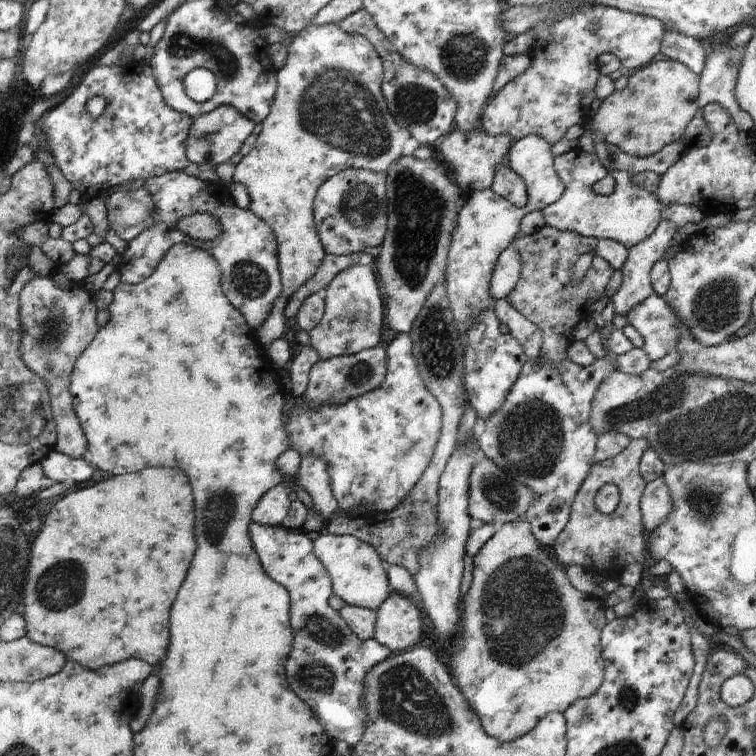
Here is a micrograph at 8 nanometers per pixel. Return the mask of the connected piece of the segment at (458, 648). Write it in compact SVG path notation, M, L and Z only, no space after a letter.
M516 520L516 522L509 522L498 526L496 534L473 557L472 572L473 579L470 590L462 597L459 633L450 640L449 649L442 651L445 659L444 664L448 666L454 684L458 686L458 690L462 692L470 708L474 710L474 713L478 714L484 732L492 738L496 738L498 742L514 742L514 740L530 734L530 731L534 730L534 726L546 714L550 714L551 712L563 714L572 702L598 692L598 688L602 684L602 680L604 680L601 632L603 626L607 623L607 619L604 616L607 607L603 599L580 592L572 586L566 574L565 566L551 560L550 556L540 548L538 541L531 531L530 524L525 520Z

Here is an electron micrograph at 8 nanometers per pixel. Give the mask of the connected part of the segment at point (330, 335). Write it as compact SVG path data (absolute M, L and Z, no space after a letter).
M354 265L341 270L326 287L325 311L322 320L310 330L310 347L317 350L322 361L342 355L356 354L380 344L384 306L378 290L378 280L372 268Z

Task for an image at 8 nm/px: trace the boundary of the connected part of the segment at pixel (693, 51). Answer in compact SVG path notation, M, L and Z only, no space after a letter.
M668 30L662 37L660 55L663 58L682 62L684 66L700 74L706 64L706 50L702 48L699 40L681 35L676 30Z

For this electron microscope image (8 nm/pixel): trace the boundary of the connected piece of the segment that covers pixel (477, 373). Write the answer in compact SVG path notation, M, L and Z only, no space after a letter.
M492 307L486 308L484 312L480 312L474 326L466 332L463 340L466 400L474 408L478 420L484 420L484 422L502 408L506 396L510 394L510 388L522 374L522 367L528 359L522 346L510 333L500 332L498 329L500 323Z

